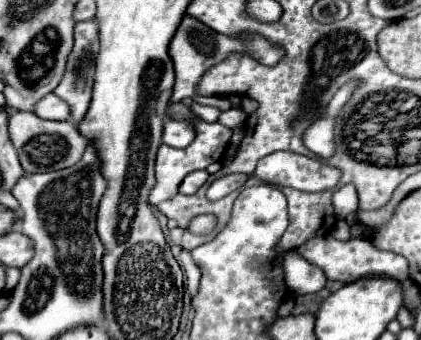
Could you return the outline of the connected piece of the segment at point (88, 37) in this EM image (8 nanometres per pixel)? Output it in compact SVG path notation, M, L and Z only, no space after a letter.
M81 21L75 25L75 47L67 61L67 71L53 91L57 97L65 99L71 107L71 121L79 123L87 113L91 89L93 89L93 63L99 45L99 29L97 21Z

